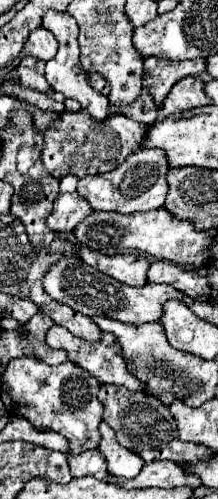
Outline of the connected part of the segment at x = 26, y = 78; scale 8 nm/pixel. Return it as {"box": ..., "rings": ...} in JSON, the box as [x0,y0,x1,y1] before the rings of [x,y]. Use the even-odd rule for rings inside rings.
{"box":[17,59,65,101],"rings":[[[39,59],[33,61],[33,63],[23,61],[23,63],[17,67],[17,73],[19,73],[19,83],[21,83],[23,87],[43,91],[43,93],[51,95],[55,101],[65,101],[65,97],[63,97],[61,93],[51,91],[49,83],[45,81],[45,63],[43,63],[43,61],[39,61]]]}

